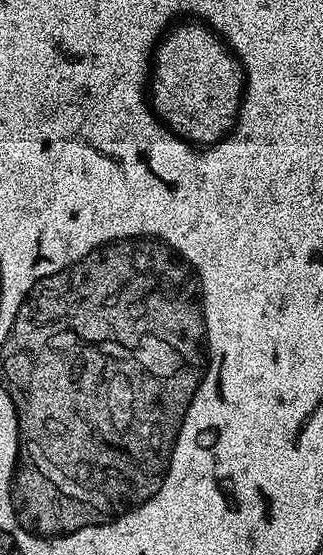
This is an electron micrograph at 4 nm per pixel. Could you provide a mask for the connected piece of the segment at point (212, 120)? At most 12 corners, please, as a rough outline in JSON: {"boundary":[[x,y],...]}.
{"boundary":[[202,22],[153,53],[152,112],[188,144],[235,124],[239,60]]}

